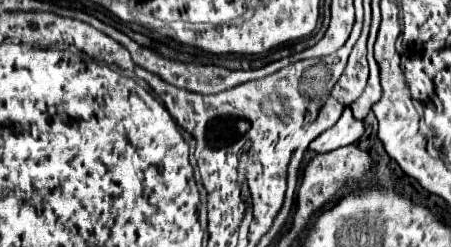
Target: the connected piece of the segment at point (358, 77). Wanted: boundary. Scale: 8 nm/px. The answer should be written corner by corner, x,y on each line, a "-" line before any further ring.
368,63
366,65
350,65
346,67
344,73
344,83
336,83
330,97
332,99
340,99
340,103
350,105
366,87
368,81

